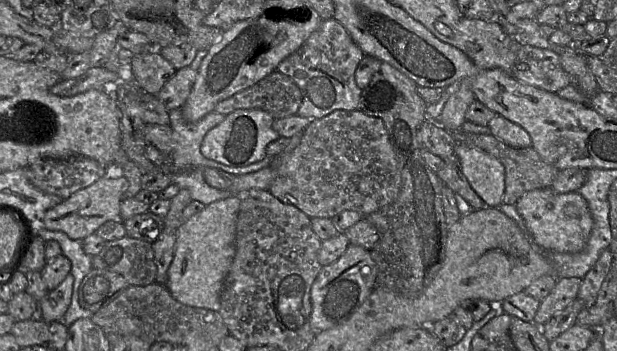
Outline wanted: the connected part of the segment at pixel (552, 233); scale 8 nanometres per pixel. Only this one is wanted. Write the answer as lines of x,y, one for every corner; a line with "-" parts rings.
549,188
523,194
515,204
531,241
543,252
579,253
588,245
594,220
585,198
579,192
557,193

